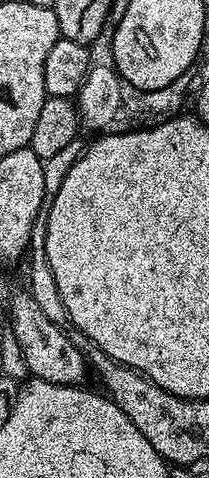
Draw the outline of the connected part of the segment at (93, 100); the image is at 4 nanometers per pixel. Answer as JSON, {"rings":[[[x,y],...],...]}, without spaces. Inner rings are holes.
{"rings":[[[105,28],[93,40],[90,48],[93,65],[87,72],[87,78],[76,95],[77,112],[80,114],[81,127],[92,134],[120,136],[138,127],[142,123],[160,124],[176,115],[186,102],[187,77],[179,76],[169,86],[154,91],[142,91],[129,81],[120,77],[114,64],[111,63],[113,52],[114,30]]]}

